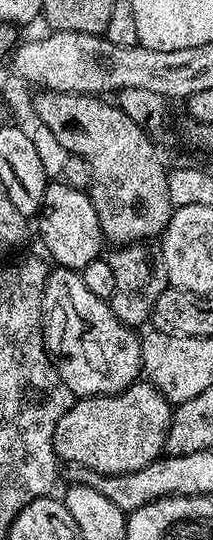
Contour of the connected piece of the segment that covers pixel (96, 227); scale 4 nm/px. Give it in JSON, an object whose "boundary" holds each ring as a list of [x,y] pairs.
{"boundary":[[[66,183],[58,184],[48,184],[41,216],[38,218],[39,229],[43,232],[43,245],[47,248],[46,256],[52,262],[55,260],[56,266],[82,271],[89,263],[100,260],[102,253],[99,252],[105,246],[101,223],[90,196],[84,190],[75,189]]]}

